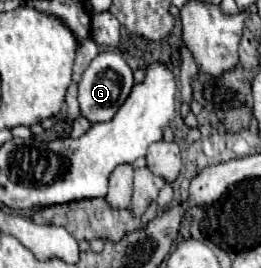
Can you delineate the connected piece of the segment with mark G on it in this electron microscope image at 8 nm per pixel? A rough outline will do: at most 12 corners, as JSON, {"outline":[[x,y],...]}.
{"outline":[[101,51],[79,81],[89,123],[109,121],[127,99],[133,71]]}

